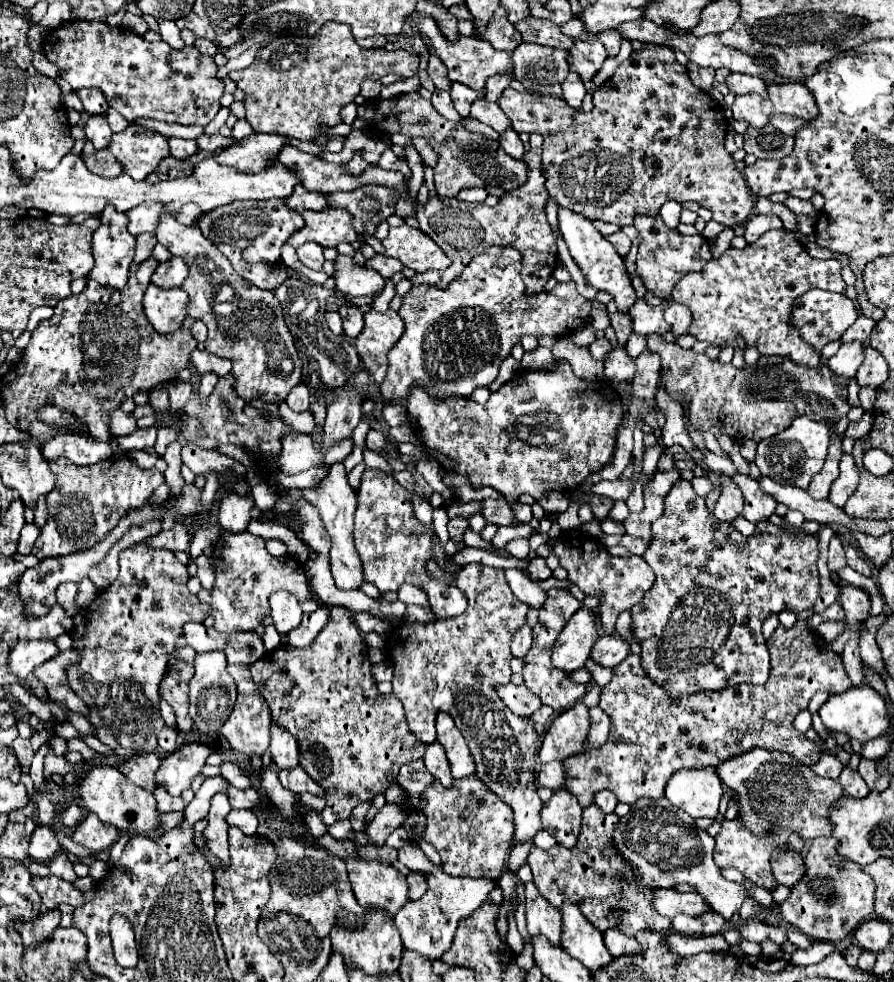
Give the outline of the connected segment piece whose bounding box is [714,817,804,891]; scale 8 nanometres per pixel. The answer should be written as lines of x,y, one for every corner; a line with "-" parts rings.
736,817
734,821
722,821
720,825
722,825
722,827
720,827
720,833
714,837
714,839
716,839
714,863
718,865
718,869
734,867
734,869
738,869
746,879
750,879
754,885
764,887
764,889
768,889
768,891
772,891
772,889
776,887
776,879
774,879
774,875
772,875
772,869
770,869
770,855
772,855
778,847
782,847
782,845
788,845
788,847
794,849
794,851
800,851
800,849
804,847
804,843
800,841
800,837
798,837
798,835
792,835
792,833
786,831
786,829
776,829
774,835
760,839
760,837
752,835
738,817

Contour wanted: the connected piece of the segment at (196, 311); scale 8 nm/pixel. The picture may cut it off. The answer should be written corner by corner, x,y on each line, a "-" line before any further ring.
166,213
160,217
156,239
170,249
174,257
182,257
188,263
190,273
182,285
190,299
188,315
206,323
206,351
232,361
236,393
246,401
260,399
266,403
284,403
292,387
302,383
304,365
294,347
294,337
286,327
284,311
280,311
276,295
240,279
230,261
196,225
182,225

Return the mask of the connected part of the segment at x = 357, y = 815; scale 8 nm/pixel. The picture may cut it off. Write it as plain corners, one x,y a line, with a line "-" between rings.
366,801
366,803
360,803
360,805
352,811
350,823
352,823
352,827
354,827
356,831
364,831
364,829
366,829
366,813
368,813
370,805
372,805
372,803

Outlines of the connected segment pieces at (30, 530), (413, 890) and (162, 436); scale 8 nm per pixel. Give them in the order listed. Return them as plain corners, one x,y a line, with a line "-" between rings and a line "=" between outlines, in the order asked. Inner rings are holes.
34,523
25,524
20,533
17,551
22,555
30,555
34,546
34,541
40,535
40,529
-
22,545
26,545
26,549
22,549
=
410,871
410,875
406,877
406,881
408,881
408,897
410,897
410,899
420,899
420,897
424,895
424,891
428,891
426,879
424,879
424,875
420,875
420,873
=
160,427
160,429
158,429
158,439
156,439
156,445
154,445
154,451
156,451
158,455
164,455
166,447
168,447
170,443
178,441
178,439
180,439
178,431
174,431
174,429
168,429
168,427

